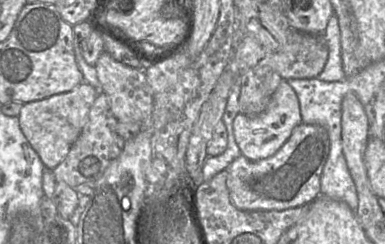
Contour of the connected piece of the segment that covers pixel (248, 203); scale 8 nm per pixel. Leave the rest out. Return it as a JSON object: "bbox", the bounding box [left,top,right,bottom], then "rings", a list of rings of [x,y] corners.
{"bbox":[226,122,329,211],"rings":[[[302,122],[273,156],[261,161],[240,156],[226,168],[231,202],[242,211],[282,211],[311,204],[320,197],[321,176],[329,153],[327,130]]]}

